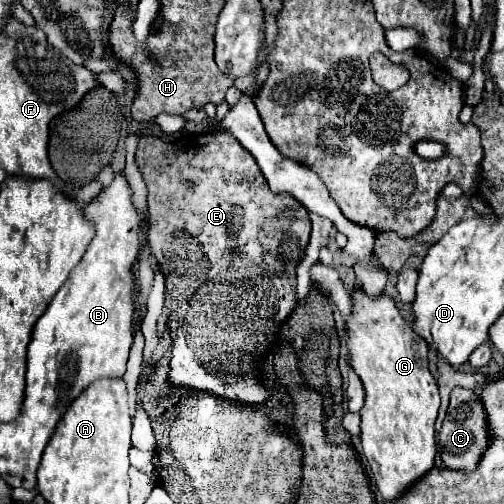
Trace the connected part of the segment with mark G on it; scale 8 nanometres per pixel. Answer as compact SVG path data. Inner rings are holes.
M360 285L350 289L352 313L346 321L348 365L360 377L366 403L362 417L362 447L386 501L400 497L434 467L436 415L440 407L438 385L428 371L428 345L414 335L396 303L388 295L368 297Z

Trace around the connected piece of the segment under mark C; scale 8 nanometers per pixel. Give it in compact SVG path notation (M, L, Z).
M454 389L450 395L450 405L446 419L438 431L440 439L440 457L448 469L474 469L478 465L480 453L486 449L488 433L486 433L486 413L482 411L482 403L476 393L470 389Z

